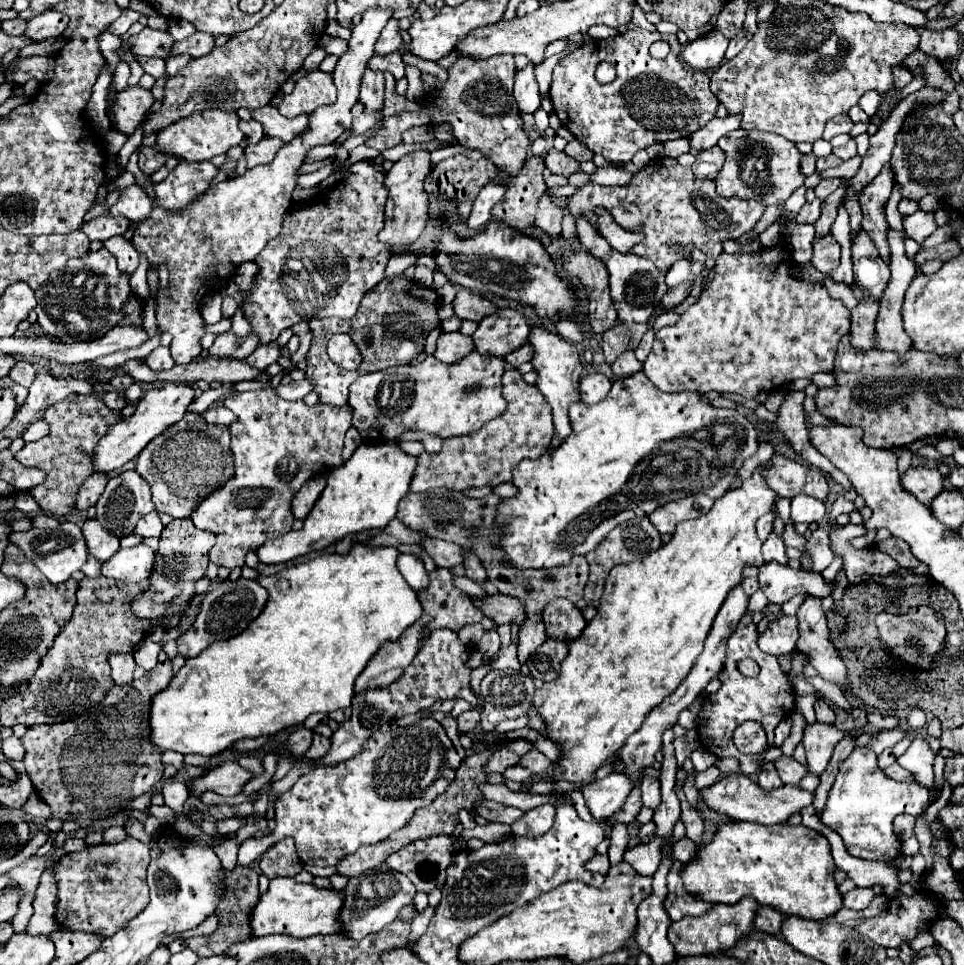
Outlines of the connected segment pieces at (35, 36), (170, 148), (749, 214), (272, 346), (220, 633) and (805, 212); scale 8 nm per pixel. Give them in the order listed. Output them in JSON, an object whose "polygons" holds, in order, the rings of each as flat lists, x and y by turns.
{"polygons":[[[47,9,47,11,35,15,33,19,27,21,25,35,27,35,33,43,41,43,41,41,59,37,65,27,67,27,67,15]],[[209,109,203,113,189,115,157,133,157,149,165,155,183,157,185,161,209,161,215,155,227,153,231,147,239,145,241,141,243,141,243,133,239,129,237,113,235,111,227,113,221,109]],[[669,157,653,159,627,187,603,187,589,183,569,199,571,213,575,215,583,211,593,225,597,221,597,215,593,213,595,205,609,209,623,229,645,233,643,243,633,247,631,253,651,259,661,271,667,271,679,259,689,259,693,247,701,249,707,257,717,259,723,251,721,243,751,231,765,211,761,201,719,197,715,181,695,179,691,167,683,167]],[[271,341,271,343,263,343,259,345,259,349,255,349,255,353,247,359,249,365,257,365,259,371,265,371,271,363,275,363,279,357,281,357,281,347,277,341]],[[237,579,237,581,223,581,217,583,201,603,201,613,197,615,195,623,179,637,177,651,185,657,197,657,203,649,207,649,213,641,229,639,233,635,239,635,245,631,263,611,265,603,269,599,267,589,263,589,255,579]],[[815,199,815,201,803,205,803,209,795,217,795,221,799,221,799,223,815,223,819,219,819,213,821,213,821,201]]]}

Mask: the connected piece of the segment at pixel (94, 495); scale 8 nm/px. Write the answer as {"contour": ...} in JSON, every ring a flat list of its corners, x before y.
{"contour":[[93,473,91,477,85,479,85,483,81,485,79,493,77,493,77,499,75,499,75,509,77,511,87,511,89,507,93,507,97,503,97,499,101,497,103,489,107,485,107,475,99,477,99,473]]}

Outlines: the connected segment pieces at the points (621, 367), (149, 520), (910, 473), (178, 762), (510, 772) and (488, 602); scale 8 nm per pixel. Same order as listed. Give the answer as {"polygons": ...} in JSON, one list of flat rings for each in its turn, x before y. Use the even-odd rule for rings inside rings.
{"polygons":[[[627,351,627,353,623,353,623,355,619,355,615,359,615,363,611,365,611,369,613,369,615,375,627,377,627,375,633,375,633,373,641,371,641,363,637,361,637,357,635,357,633,351]],[[155,511,145,515,143,519,139,519,135,525,135,535,139,535,139,537,159,537,161,531,163,531,163,525]],[[909,467,901,473,901,485,907,493,915,495,921,503,929,505,937,493,943,491,943,477,937,469]],[[165,751,165,753,163,753,163,763,177,767,177,771,183,771,183,769,185,769,183,755,181,755,181,753,175,753,175,751]],[[513,765,513,769,507,769,505,773,503,773,507,779,513,779,513,781,521,781,521,783,527,783,527,781,531,781,533,779,533,775,531,775,531,771,529,769,523,769,523,767,515,767]],[[499,593,493,597,485,597,485,599,473,599,473,603,495,625,511,623,511,619,517,619,519,625,523,623,523,605,519,605,519,601,515,601,515,597,507,597,507,595]]]}

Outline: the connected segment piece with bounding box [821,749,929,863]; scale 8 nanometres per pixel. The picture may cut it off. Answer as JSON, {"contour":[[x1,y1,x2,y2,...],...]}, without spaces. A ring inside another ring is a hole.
{"contour":[[853,749,851,757,839,767,827,805,821,811,821,823,841,835,849,855,891,863,901,855,901,841,893,831,893,819,901,813,917,817,927,803,927,789,917,783,899,783,885,777,877,765,877,755,871,753,871,749]]}

